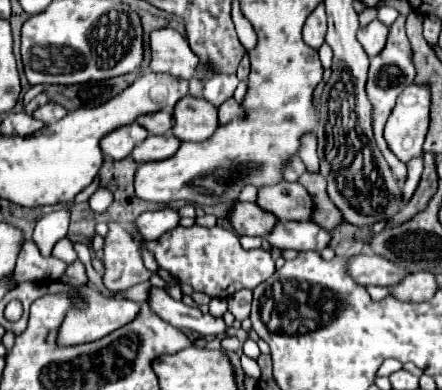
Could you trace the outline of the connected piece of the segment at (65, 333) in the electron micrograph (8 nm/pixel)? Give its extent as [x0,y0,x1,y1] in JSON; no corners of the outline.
[58,287,140,345]

